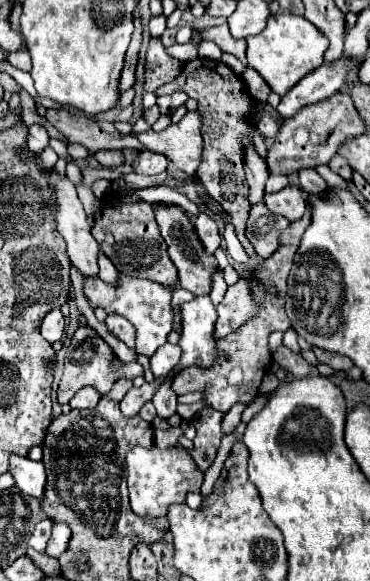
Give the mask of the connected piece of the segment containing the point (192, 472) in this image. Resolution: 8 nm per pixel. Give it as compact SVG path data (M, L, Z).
M135 447L127 453L127 483L129 483L129 499L131 509L141 517L159 517L167 513L167 507L173 503L185 503L187 493L199 491L203 483L203 473L191 465L187 453L173 449L171 453L161 453L159 449L143 449Z

